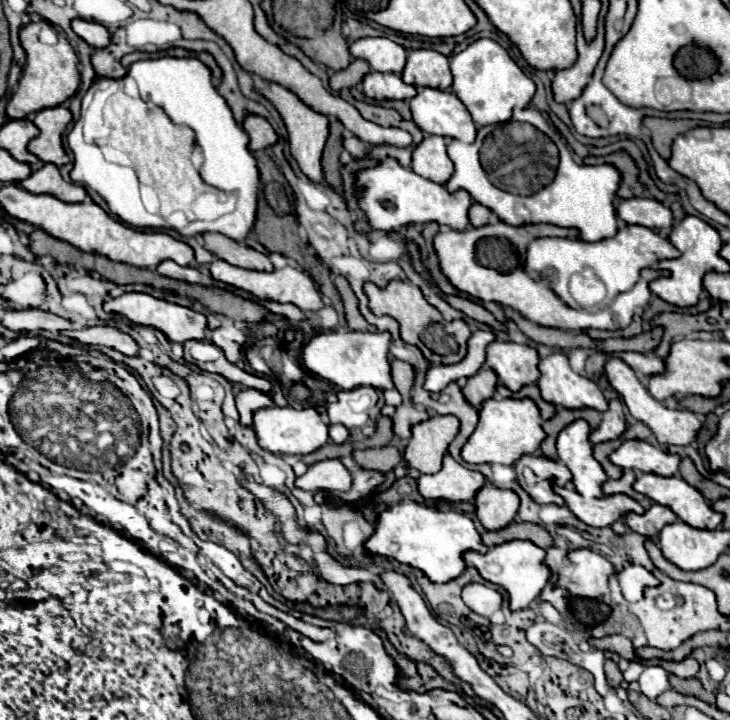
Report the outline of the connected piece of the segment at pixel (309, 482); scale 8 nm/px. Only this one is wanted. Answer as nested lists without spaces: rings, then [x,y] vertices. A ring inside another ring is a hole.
[[[322,460],[308,468],[304,476],[296,480],[302,490],[350,490],[352,478],[340,460]]]

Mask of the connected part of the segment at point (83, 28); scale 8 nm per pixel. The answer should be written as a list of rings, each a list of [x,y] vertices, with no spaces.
[[[76,18],[72,22],[72,30],[82,40],[86,40],[92,48],[106,48],[106,44],[110,44],[110,32],[98,22],[86,22],[86,20]]]

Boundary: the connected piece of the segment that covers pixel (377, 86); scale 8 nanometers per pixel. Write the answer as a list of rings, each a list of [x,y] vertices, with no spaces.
[[[368,72],[364,78],[364,94],[372,100],[410,100],[416,88],[404,84],[398,74]]]

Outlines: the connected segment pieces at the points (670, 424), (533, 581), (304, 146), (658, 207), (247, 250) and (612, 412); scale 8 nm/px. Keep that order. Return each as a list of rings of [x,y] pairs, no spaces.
[[[610,358],[606,362],[606,376],[610,380],[610,384],[620,392],[620,396],[624,398],[630,414],[636,418],[636,420],[642,420],[656,436],[656,440],[660,444],[692,444],[702,428],[702,422],[700,418],[690,412],[690,410],[670,410],[666,406],[662,406],[658,400],[654,400],[650,396],[650,392],[642,386],[642,382],[636,378],[634,370],[630,366],[624,366],[626,362],[618,360],[618,358]]]
[[[512,540],[500,546],[494,546],[488,554],[478,554],[478,552],[466,552],[464,560],[466,564],[476,566],[476,570],[480,572],[480,576],[492,584],[502,586],[508,594],[510,594],[510,610],[524,610],[530,606],[530,602],[534,602],[542,588],[546,586],[548,578],[550,578],[550,568],[544,562],[546,552],[542,548],[538,548],[534,542],[530,540]]]
[[[270,82],[266,88],[260,90],[274,106],[276,110],[280,112],[284,124],[286,124],[286,130],[290,134],[290,150],[292,150],[292,156],[298,160],[302,172],[312,180],[312,182],[322,182],[324,180],[324,172],[322,172],[322,152],[324,152],[324,144],[328,140],[328,118],[314,112],[312,108],[308,108],[296,94],[292,94],[288,88],[280,86],[280,84],[274,84]]]
[[[630,198],[618,204],[618,216],[628,224],[640,224],[652,230],[672,226],[672,210],[654,198]]]
[[[206,232],[206,234],[202,234],[202,240],[204,240],[204,248],[208,252],[218,256],[220,260],[226,260],[228,264],[248,268],[248,270],[264,270],[264,272],[274,270],[274,266],[266,254],[262,254],[246,244],[240,244],[236,240],[230,240],[228,236],[222,236],[216,232]]]
[[[610,400],[608,410],[602,414],[602,424],[590,434],[590,442],[606,442],[620,438],[626,428],[626,416],[624,416],[624,404],[620,400]]]

